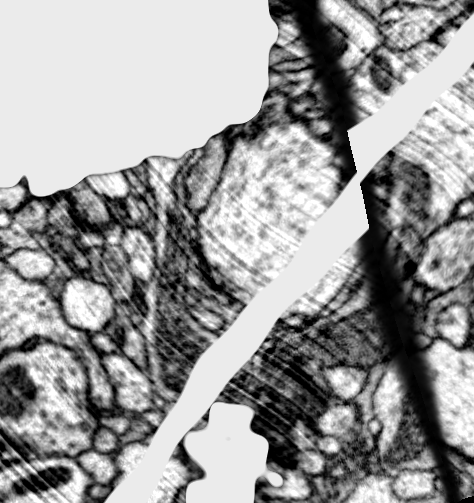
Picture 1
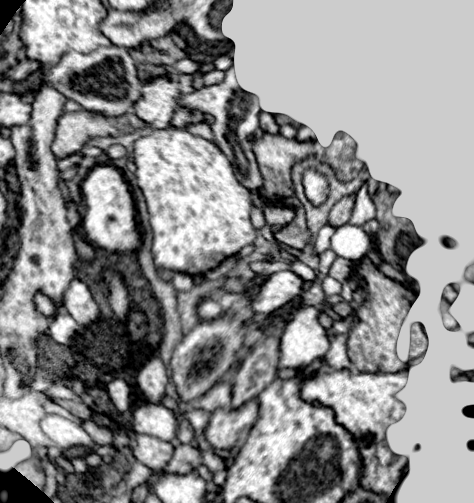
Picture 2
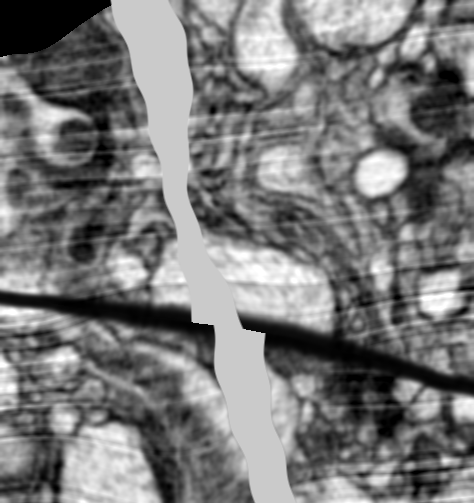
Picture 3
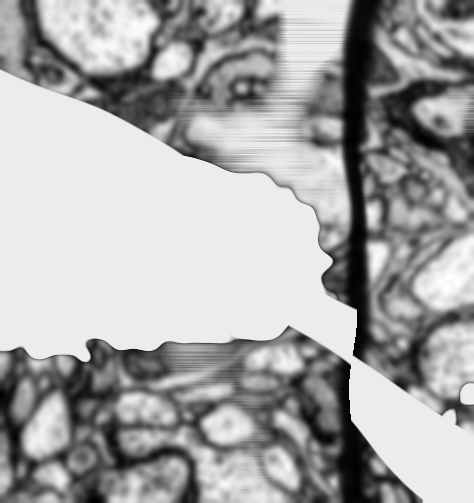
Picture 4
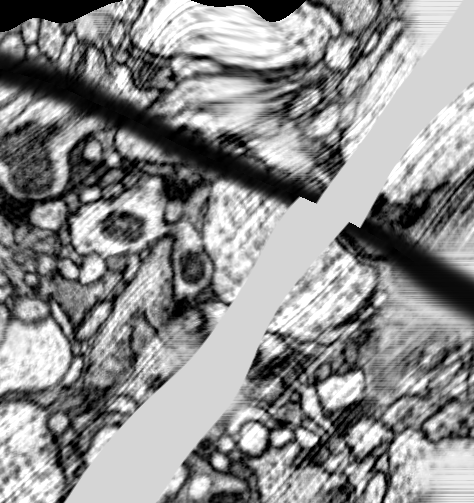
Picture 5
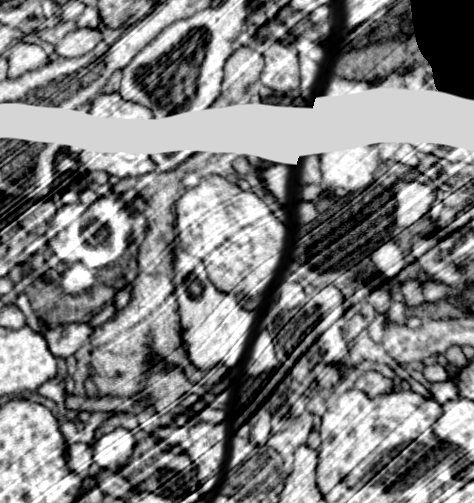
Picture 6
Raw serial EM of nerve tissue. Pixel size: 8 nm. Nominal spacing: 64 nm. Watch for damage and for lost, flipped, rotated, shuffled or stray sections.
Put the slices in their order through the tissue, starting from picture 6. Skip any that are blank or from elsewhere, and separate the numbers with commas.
6, 5, 2, 3, 1, 4

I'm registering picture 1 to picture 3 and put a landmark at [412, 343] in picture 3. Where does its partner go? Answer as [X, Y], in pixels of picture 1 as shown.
[136, 344]

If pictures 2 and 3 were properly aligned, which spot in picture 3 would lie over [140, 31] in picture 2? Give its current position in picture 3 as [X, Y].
[33, 222]

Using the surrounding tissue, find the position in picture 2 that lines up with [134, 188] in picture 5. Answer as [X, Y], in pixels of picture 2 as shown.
[204, 88]

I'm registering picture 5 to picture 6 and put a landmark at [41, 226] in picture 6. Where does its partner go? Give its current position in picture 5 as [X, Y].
[51, 219]

